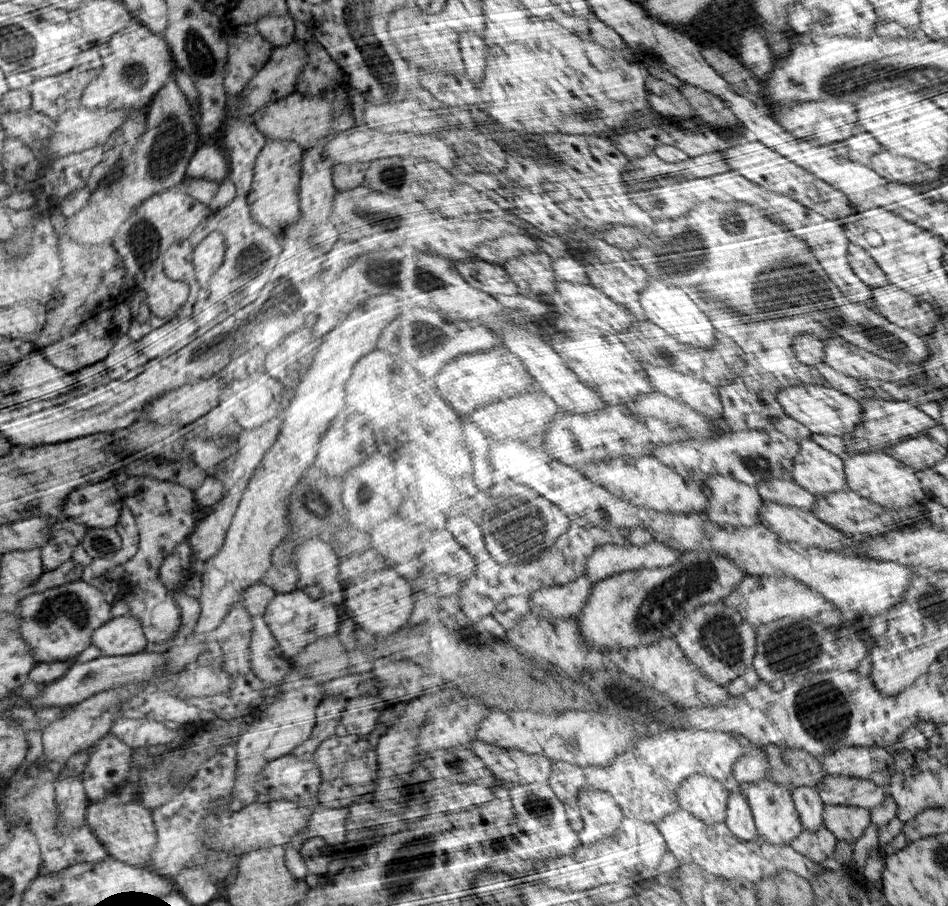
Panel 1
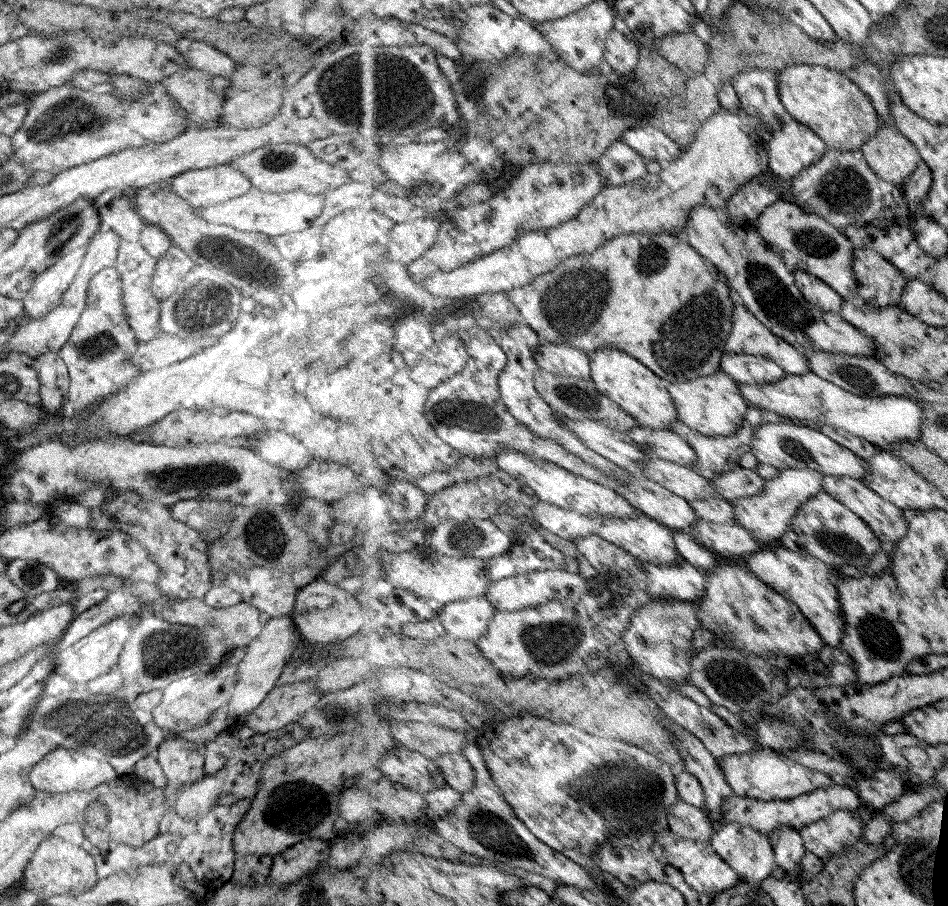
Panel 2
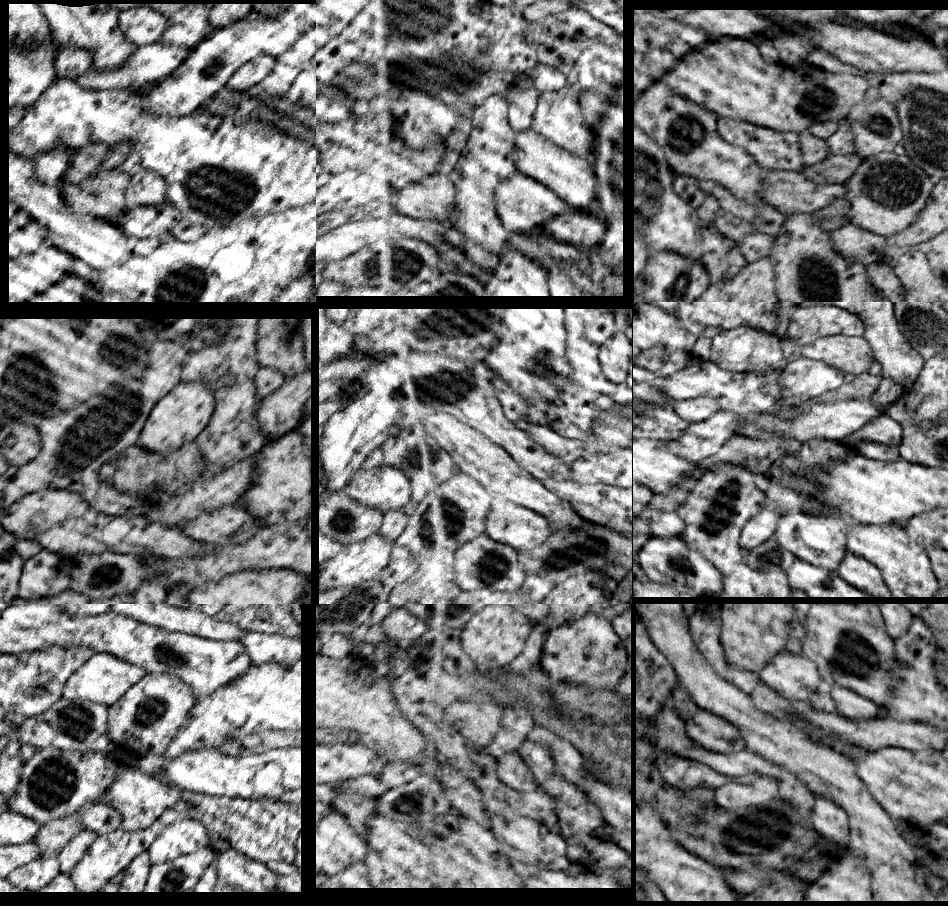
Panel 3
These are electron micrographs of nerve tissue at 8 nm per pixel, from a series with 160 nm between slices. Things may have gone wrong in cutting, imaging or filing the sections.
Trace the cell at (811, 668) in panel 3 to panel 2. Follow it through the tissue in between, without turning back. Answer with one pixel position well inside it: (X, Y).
(91, 657)

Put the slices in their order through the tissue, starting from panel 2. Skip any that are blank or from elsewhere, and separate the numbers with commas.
2, 1, 3

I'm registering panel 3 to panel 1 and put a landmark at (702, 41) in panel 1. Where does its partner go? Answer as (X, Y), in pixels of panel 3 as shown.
(110, 119)

